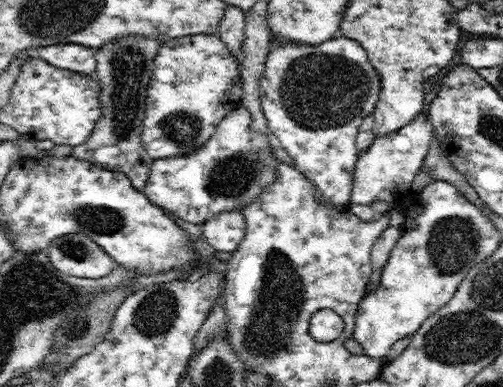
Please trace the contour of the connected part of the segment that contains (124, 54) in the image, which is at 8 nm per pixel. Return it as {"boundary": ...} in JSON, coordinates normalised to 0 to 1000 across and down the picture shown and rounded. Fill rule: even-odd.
{"boundary":[[[239,93],[193,127],[189,199],[199,207],[199,287],[203,302],[187,323],[187,344],[171,370],[147,377],[141,401],[187,429],[250,450],[264,481],[286,496],[306,408],[294,406],[278,364],[290,302],[290,245],[302,199],[316,106],[286,93]]]}

